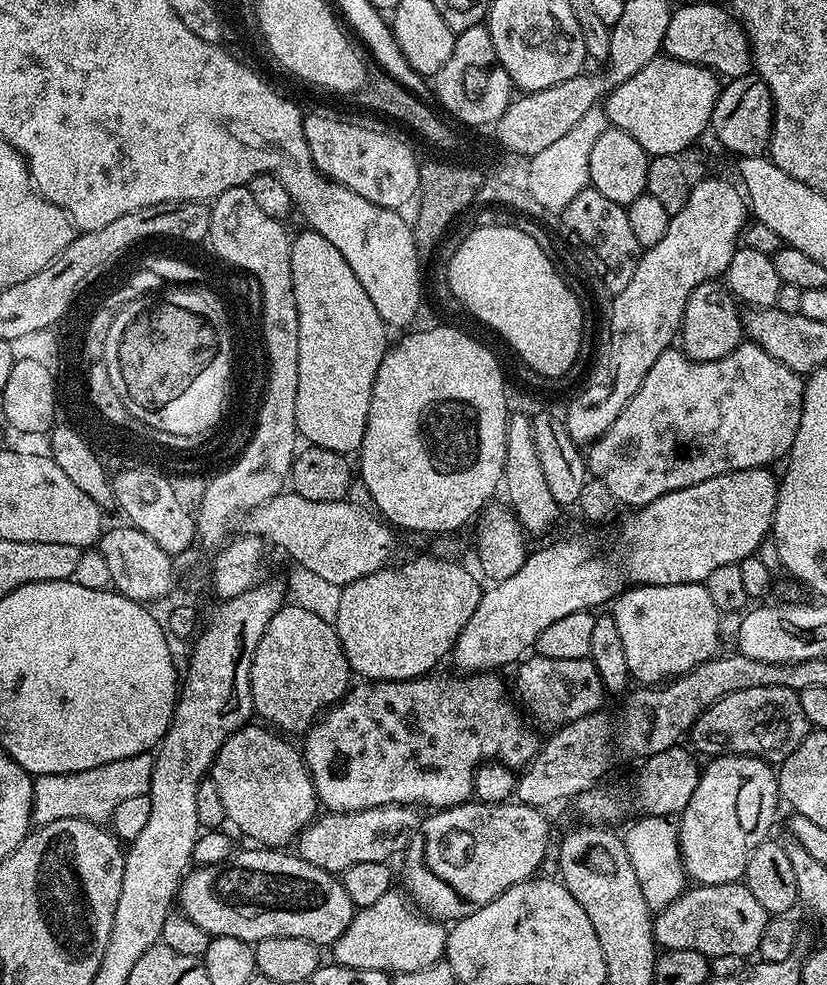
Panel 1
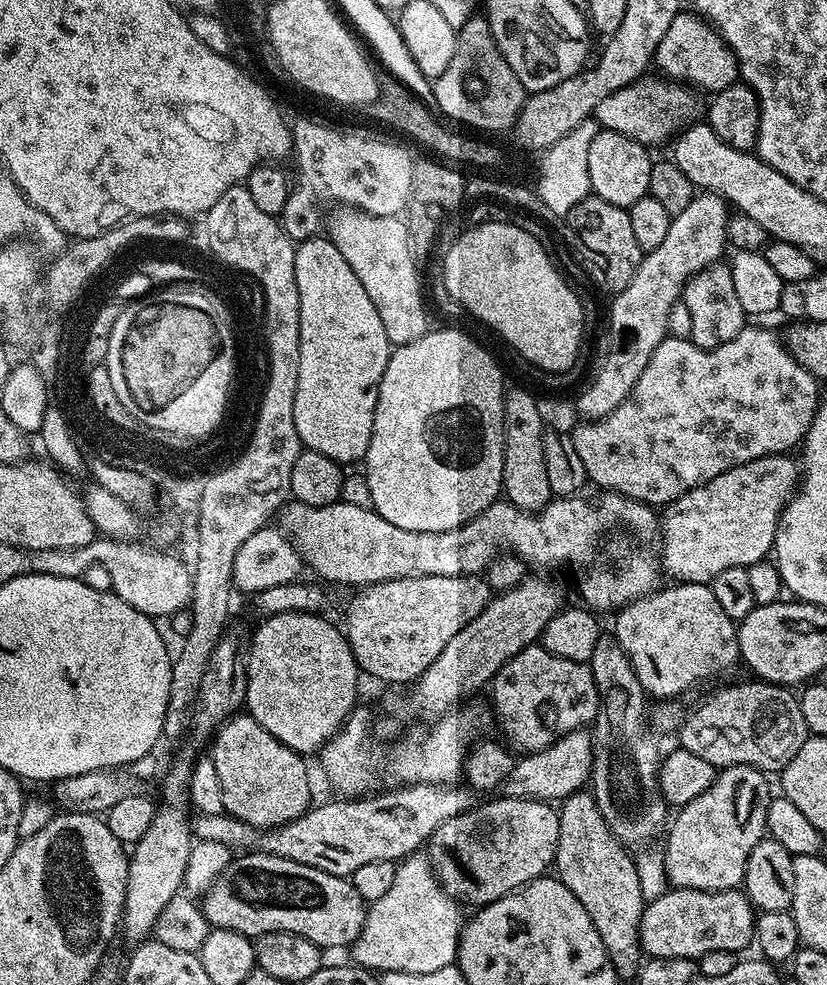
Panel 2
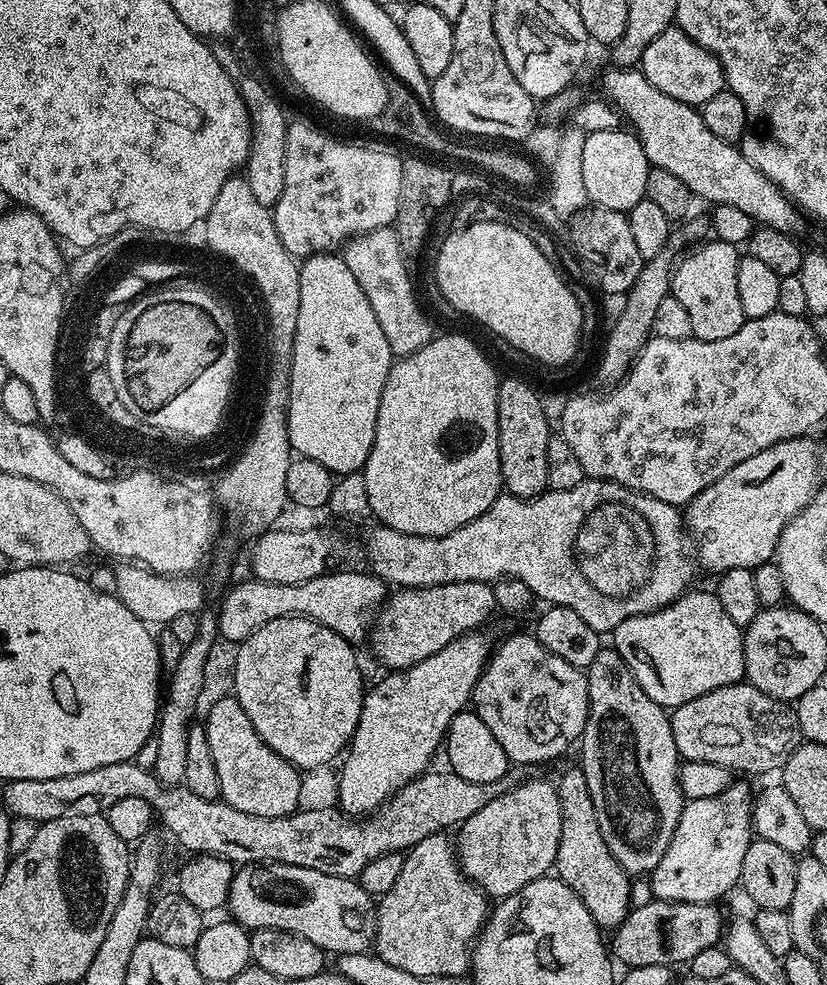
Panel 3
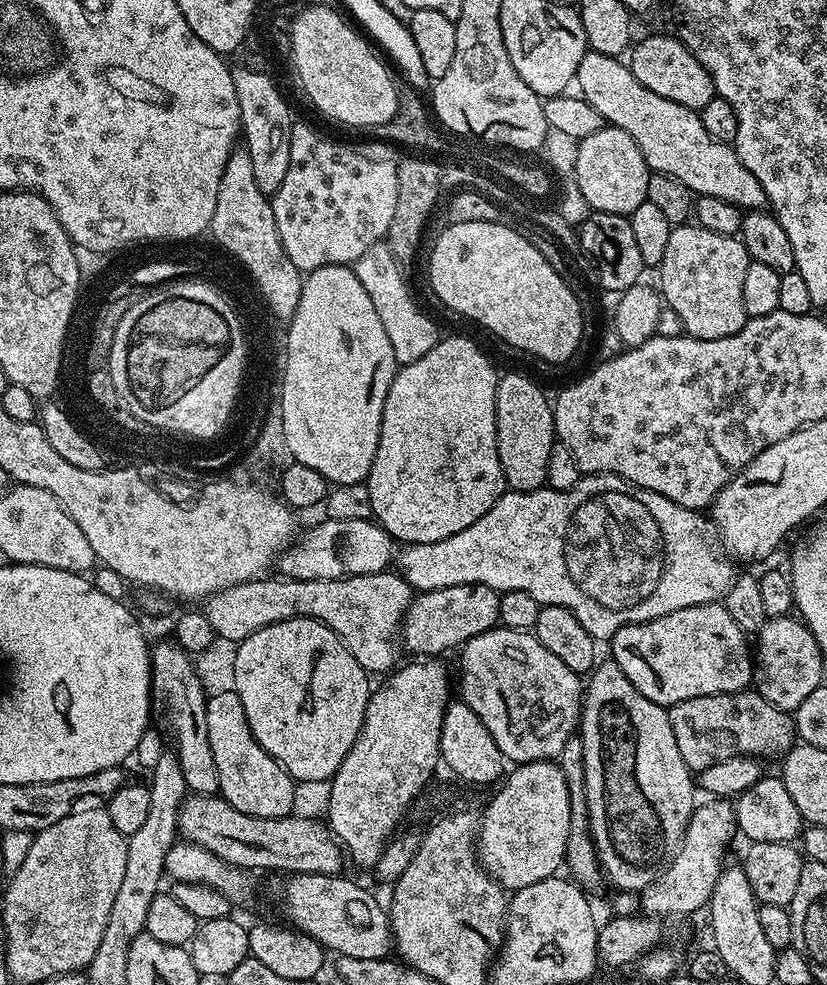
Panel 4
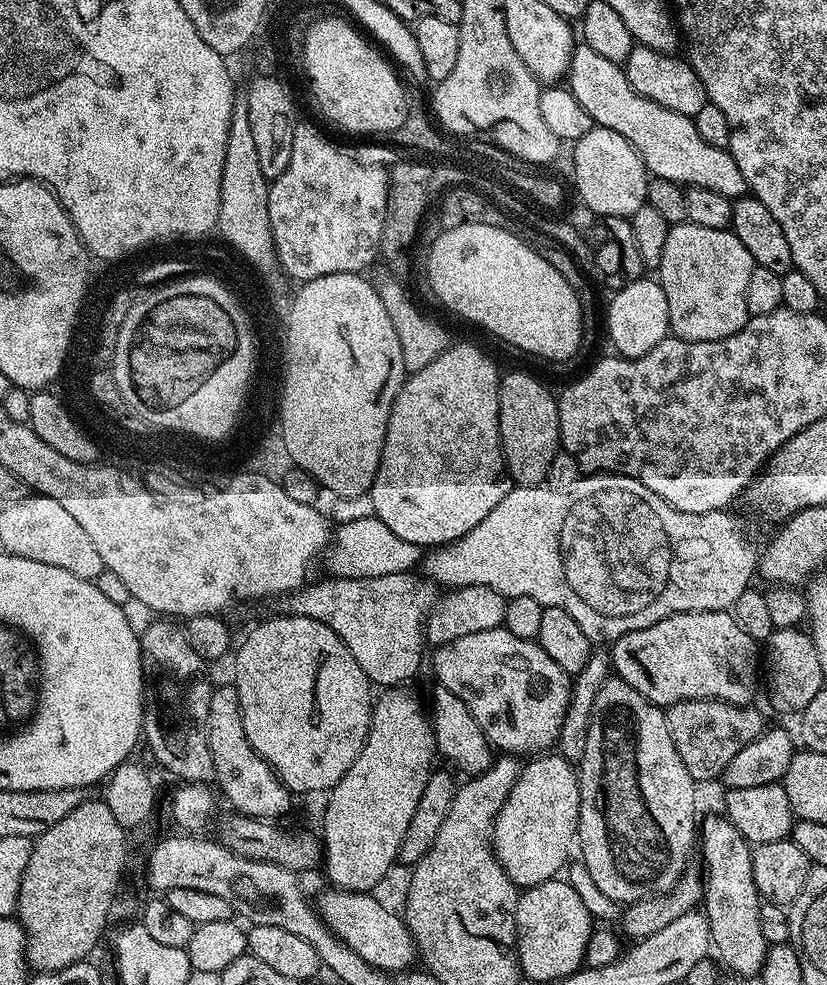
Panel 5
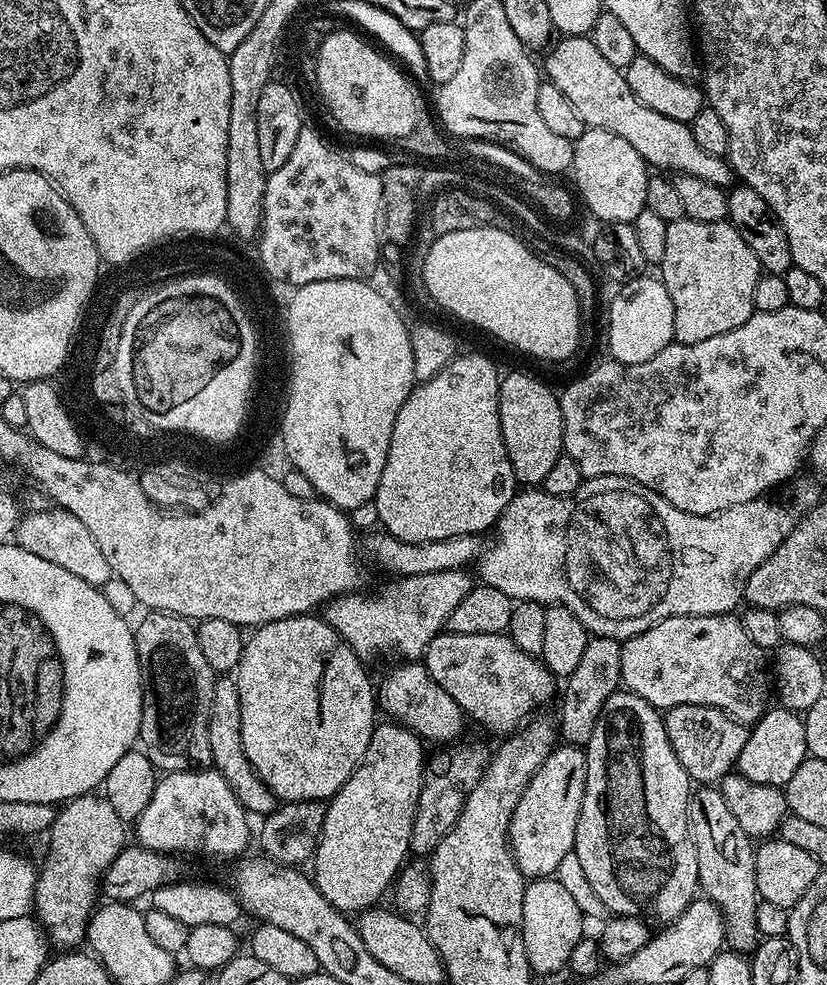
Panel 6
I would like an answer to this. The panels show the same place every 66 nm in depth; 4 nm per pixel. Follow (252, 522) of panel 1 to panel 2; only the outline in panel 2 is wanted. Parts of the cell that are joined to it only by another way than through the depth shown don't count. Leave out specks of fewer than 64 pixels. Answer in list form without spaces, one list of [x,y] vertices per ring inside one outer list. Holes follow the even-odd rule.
[[[617,492],[596,495],[600,496],[592,496],[589,500],[584,494],[553,498],[540,512],[523,512],[508,503],[507,499],[501,498],[482,510],[480,516],[445,532],[402,530],[402,526],[386,522],[386,518],[379,516],[371,506],[364,505],[363,508],[360,504],[344,504],[345,502],[330,506],[306,506],[292,502],[286,508],[286,535],[298,550],[301,561],[307,567],[309,564],[321,576],[321,581],[349,584],[352,590],[411,576],[474,576],[483,573],[497,556],[511,554],[520,557],[532,570],[569,568],[576,579],[576,588],[585,600],[581,601],[597,614],[612,614],[630,602],[641,600],[643,596],[651,596],[661,587],[660,516],[653,505],[619,496]]]

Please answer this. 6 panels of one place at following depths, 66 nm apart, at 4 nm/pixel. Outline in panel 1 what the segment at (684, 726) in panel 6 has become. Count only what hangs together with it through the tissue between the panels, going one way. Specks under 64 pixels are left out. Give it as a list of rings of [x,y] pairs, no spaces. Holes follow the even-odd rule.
[[[754,686],[750,690],[734,690],[734,694],[726,694],[726,698],[707,708],[692,723],[690,741],[697,753],[705,752],[708,758],[721,754],[756,756],[779,766],[798,750],[798,742],[806,738],[809,730],[799,692],[782,686]]]

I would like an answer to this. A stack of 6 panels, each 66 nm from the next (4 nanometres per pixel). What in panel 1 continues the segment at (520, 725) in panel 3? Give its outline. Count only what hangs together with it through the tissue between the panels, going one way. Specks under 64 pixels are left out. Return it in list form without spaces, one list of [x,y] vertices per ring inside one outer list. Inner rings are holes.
[[[532,654],[516,670],[515,695],[519,703],[526,712],[528,707],[527,715],[537,725],[545,724],[548,730],[555,730],[561,724],[569,724],[578,718],[586,718],[593,712],[594,706],[603,705],[600,703],[606,697],[602,678],[598,678],[598,670],[590,658],[546,658]]]

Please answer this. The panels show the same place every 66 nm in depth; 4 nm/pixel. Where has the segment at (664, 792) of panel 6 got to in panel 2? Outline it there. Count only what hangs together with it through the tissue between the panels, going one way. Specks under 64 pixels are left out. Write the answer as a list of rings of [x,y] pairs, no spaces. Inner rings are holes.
[[[601,634],[598,643],[594,646],[594,654],[587,663],[594,674],[594,686],[598,686],[600,695],[600,709],[590,725],[592,737],[590,791],[598,802],[598,810],[602,810],[602,818],[606,818],[606,826],[610,826],[614,838],[618,838],[618,842],[625,848],[636,850],[644,846],[639,846],[639,844],[646,843],[655,832],[663,833],[670,820],[670,805],[660,793],[658,773],[662,751],[660,752],[659,742],[651,736],[653,733],[648,725],[650,700],[644,687],[638,682],[638,674],[634,674],[634,666],[630,666],[630,658],[626,654],[626,650],[622,650],[615,635]]]

